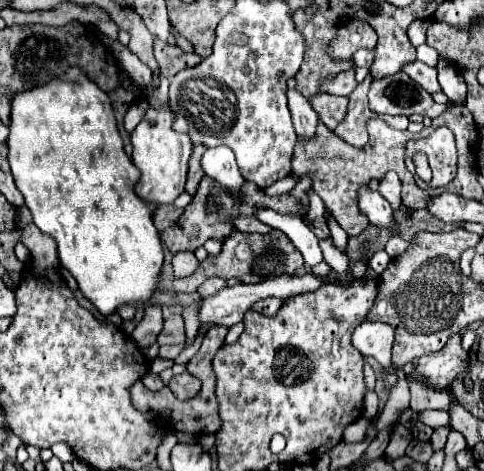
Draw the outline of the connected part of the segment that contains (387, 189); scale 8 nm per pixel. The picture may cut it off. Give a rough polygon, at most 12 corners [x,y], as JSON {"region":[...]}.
{"region":[[387,173],[379,183],[379,193],[397,211],[401,207],[401,181]]}

